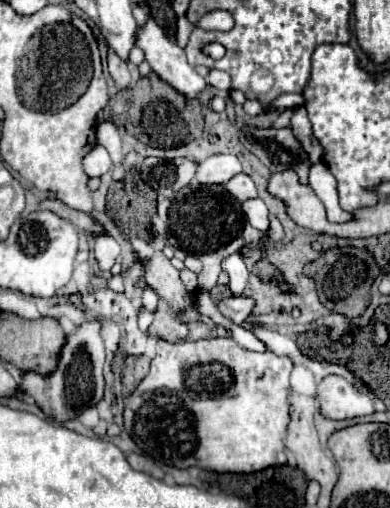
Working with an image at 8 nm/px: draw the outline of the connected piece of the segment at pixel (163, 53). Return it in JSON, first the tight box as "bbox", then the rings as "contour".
{"bbox":[135,16,207,98],"contour":[[[153,16],[147,18],[147,22],[143,26],[139,26],[137,34],[135,34],[135,44],[145,52],[145,60],[151,64],[151,70],[163,78],[167,84],[171,84],[175,90],[183,92],[187,98],[197,98],[199,92],[207,86],[205,78],[201,78],[195,68],[187,62],[187,56],[185,56],[185,50],[181,46],[177,46],[173,40],[167,38],[165,30],[155,22]]]}

